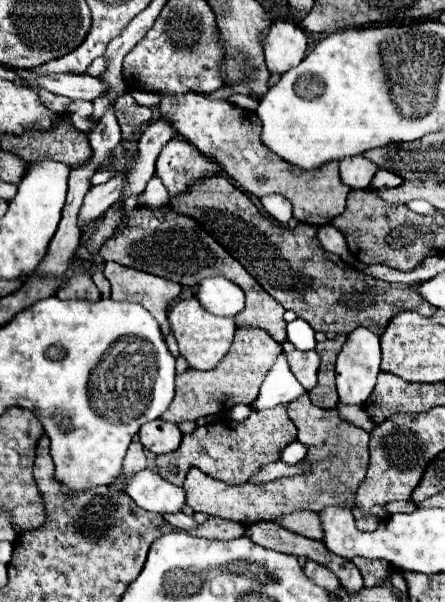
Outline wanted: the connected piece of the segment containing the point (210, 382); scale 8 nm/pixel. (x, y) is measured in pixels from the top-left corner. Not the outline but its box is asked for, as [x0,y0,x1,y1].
[162,327,282,423]

